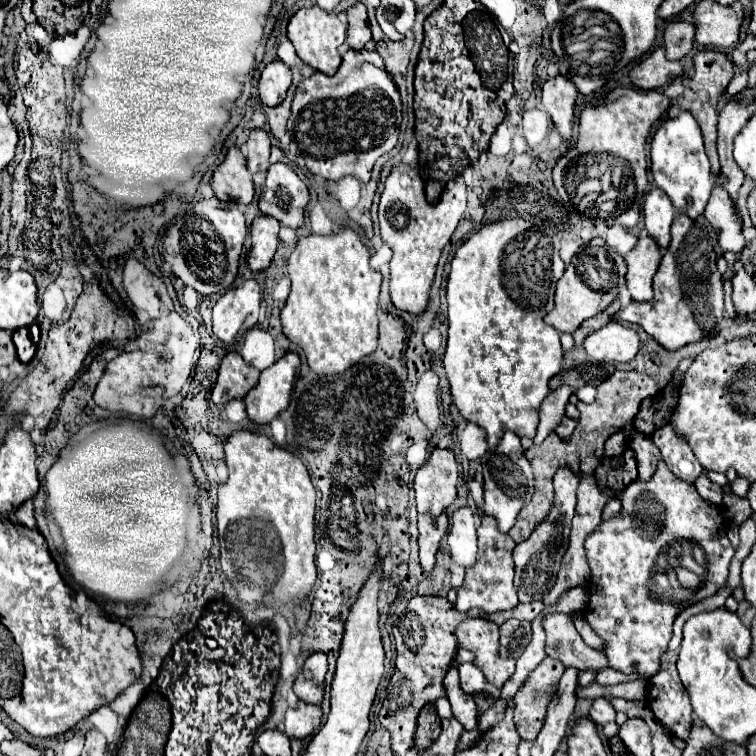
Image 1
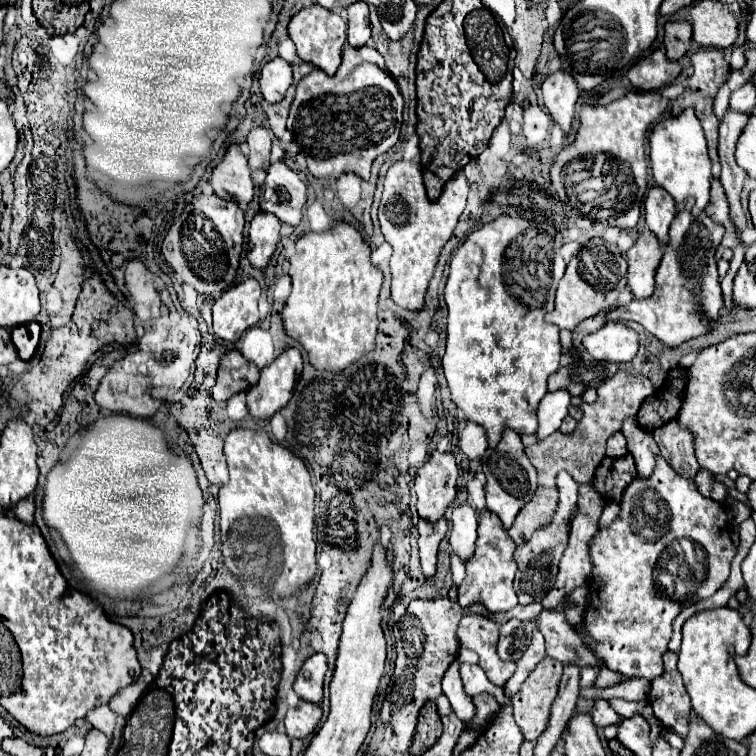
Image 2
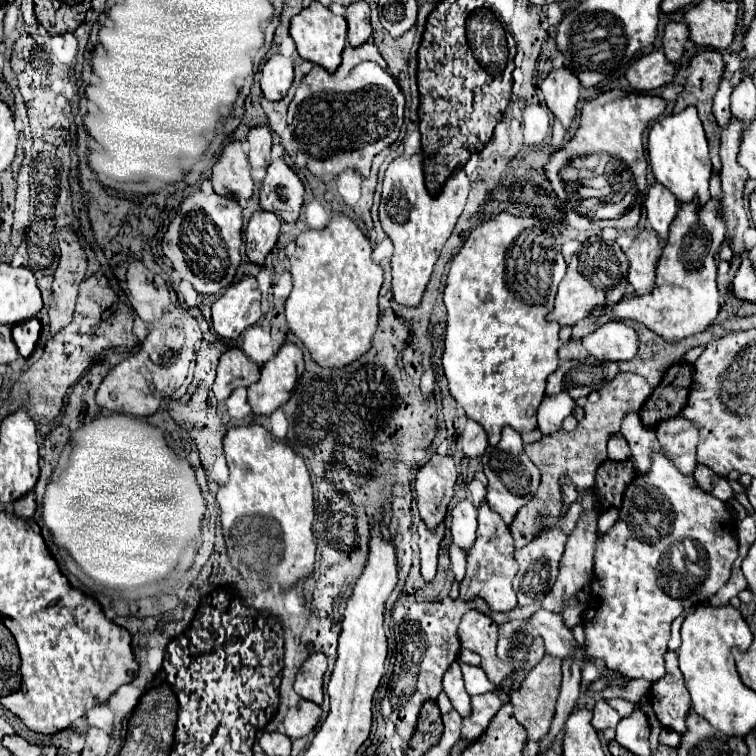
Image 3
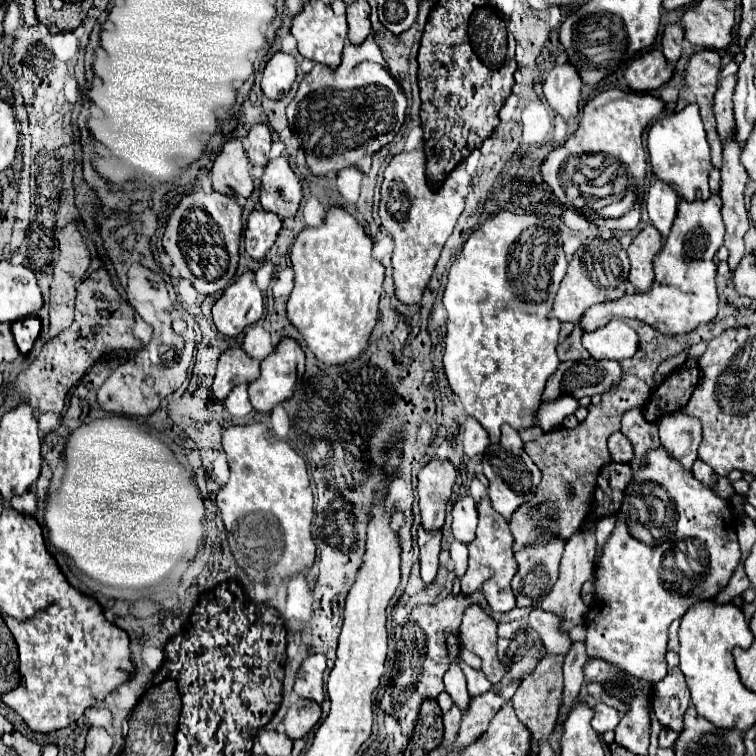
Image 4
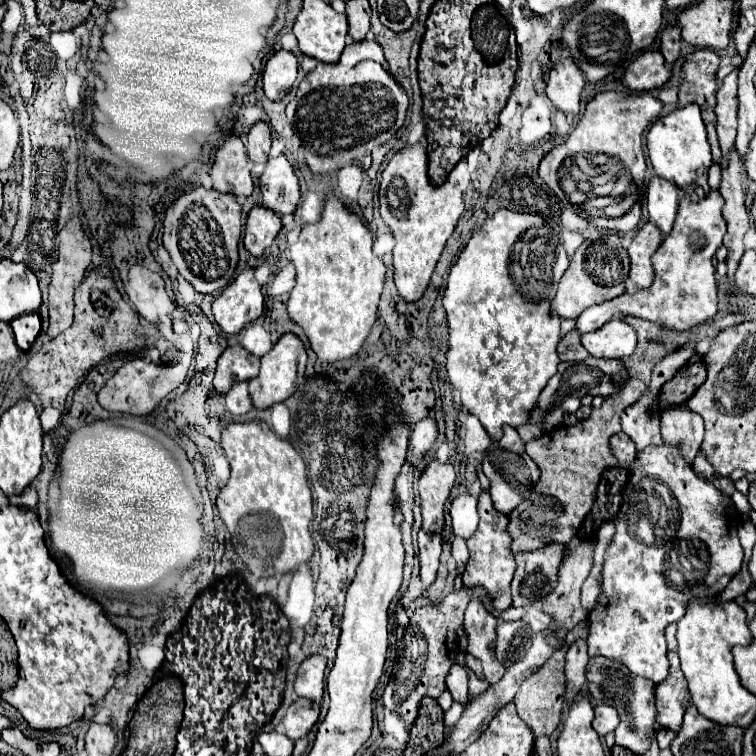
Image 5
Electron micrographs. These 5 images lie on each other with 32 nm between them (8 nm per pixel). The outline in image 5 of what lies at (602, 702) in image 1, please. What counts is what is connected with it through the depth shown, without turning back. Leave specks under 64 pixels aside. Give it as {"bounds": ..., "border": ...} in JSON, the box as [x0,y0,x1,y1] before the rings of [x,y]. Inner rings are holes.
{"bounds":[592,704,618,736],"border":[[[598,704],[596,708],[596,718],[594,718],[594,722],[592,722],[592,728],[598,732],[598,736],[606,736],[606,734],[610,734],[610,732],[614,732],[616,730],[616,726],[618,726],[618,714],[616,714],[616,710],[612,708],[612,706],[608,706],[608,704]]]}

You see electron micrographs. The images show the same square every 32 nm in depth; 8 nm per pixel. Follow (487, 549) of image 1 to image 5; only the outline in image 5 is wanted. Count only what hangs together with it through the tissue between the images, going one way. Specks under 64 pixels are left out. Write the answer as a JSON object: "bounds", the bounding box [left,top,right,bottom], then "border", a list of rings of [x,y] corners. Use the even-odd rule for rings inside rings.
{"bounds":[464,492,516,610],"border":[[[480,492],[480,496],[478,496],[478,514],[480,514],[480,524],[478,524],[474,536],[466,542],[468,550],[470,550],[470,558],[468,558],[468,564],[464,570],[464,584],[466,586],[482,584],[490,592],[494,608],[506,610],[512,604],[510,582],[512,582],[512,574],[516,570],[514,556],[510,552],[510,536],[506,532],[508,516],[504,516],[502,512],[496,512],[488,492]]]}

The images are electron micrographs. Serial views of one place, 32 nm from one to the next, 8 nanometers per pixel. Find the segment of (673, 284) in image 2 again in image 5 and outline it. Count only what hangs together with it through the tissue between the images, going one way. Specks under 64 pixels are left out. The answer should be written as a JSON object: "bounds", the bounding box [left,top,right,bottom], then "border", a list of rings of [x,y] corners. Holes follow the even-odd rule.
{"bounds":[576,190,726,334],"border":[[[710,190],[708,196],[704,192],[696,192],[698,198],[682,196],[678,206],[678,216],[672,226],[672,232],[664,238],[658,252],[652,256],[654,264],[654,282],[648,288],[636,290],[634,296],[618,296],[616,300],[604,302],[600,306],[590,306],[576,320],[576,332],[586,334],[600,328],[614,314],[638,316],[668,328],[688,330],[696,324],[706,322],[716,314],[716,280],[712,256],[722,246],[722,238],[726,234],[726,220],[722,216],[724,198],[720,190]]]}

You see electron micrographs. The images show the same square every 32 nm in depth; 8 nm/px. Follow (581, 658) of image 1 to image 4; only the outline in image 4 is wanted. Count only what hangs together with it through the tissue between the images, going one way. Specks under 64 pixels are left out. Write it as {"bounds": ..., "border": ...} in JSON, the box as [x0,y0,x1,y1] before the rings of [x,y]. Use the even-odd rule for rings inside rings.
{"bounds":[528,606,570,654],"border":[[[536,606],[532,608],[528,622],[538,632],[549,654],[566,654],[570,650],[568,632],[560,630],[560,622],[554,614],[548,614],[540,606]]]}

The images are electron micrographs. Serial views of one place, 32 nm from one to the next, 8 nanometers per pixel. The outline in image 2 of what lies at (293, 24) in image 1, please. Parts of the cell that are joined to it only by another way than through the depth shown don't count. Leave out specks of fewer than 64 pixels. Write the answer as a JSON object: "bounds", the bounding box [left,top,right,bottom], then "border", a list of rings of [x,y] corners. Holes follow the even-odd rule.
{"bounds":[288,4,346,76],"border":[[[312,4],[308,8],[302,8],[290,20],[288,32],[290,32],[290,38],[296,44],[298,56],[304,62],[310,62],[312,66],[318,66],[320,70],[324,70],[330,76],[338,70],[338,66],[340,66],[340,52],[342,52],[342,46],[346,42],[346,22],[338,14],[326,10],[320,4]]]}

